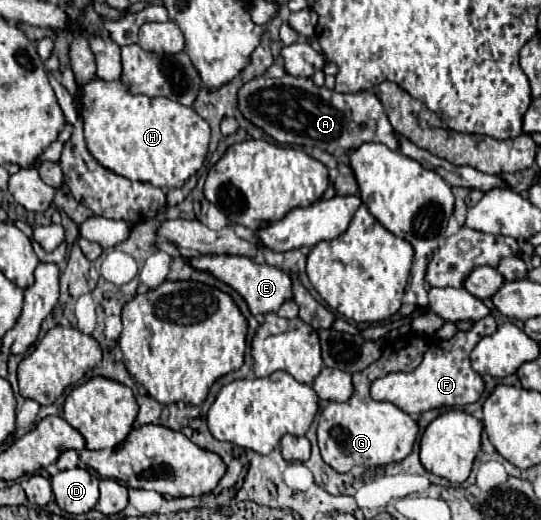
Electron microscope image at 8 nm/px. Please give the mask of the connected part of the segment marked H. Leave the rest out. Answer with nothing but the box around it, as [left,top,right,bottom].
[75,80,209,188]

